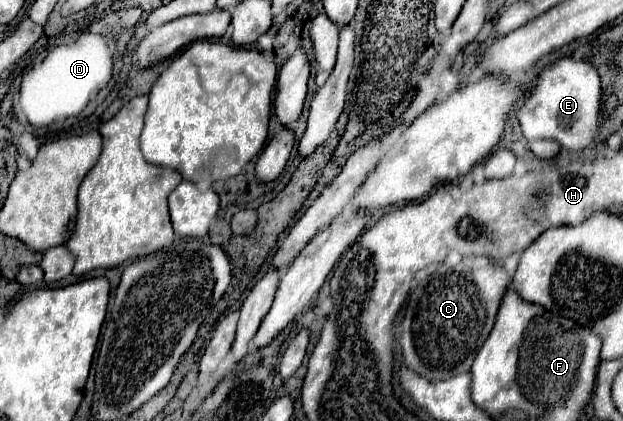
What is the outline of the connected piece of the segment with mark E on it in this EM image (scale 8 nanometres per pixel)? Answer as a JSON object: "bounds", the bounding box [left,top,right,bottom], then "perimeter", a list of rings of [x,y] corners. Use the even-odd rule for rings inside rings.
{"bounds":[519,57,601,153],"perimeter":[[[565,57],[543,69],[533,93],[519,107],[519,123],[527,141],[553,139],[563,149],[577,153],[589,147],[595,131],[599,131],[601,103],[601,81],[595,67]]]}

